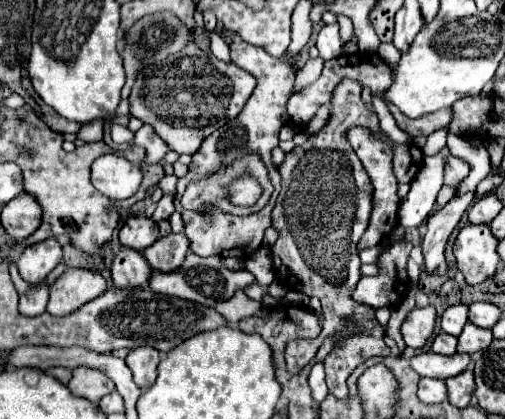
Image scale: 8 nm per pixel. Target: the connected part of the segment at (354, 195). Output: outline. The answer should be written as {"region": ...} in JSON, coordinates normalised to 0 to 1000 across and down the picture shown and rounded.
{"region":[[[681,186],[657,224],[653,282],[650,296],[618,320],[598,348],[586,348],[566,368],[562,387],[550,396],[558,420],[558,453],[539,501],[539,539],[550,549],[550,573],[539,587],[543,649],[550,668],[578,692],[602,697],[606,706],[626,706],[638,721],[638,792],[622,811],[574,811],[566,821],[566,878],[570,888],[594,888],[626,845],[638,807],[669,788],[673,754],[701,749],[717,778],[717,807],[697,807],[677,831],[657,835],[646,859],[646,916],[657,945],[689,955],[689,897],[737,850],[768,850],[772,831],[760,816],[760,778],[741,754],[741,735],[697,716],[701,683],[717,663],[713,616],[705,582],[721,558],[733,506],[737,506],[737,444],[725,420],[725,406],[709,372],[697,363],[681,320],[697,301],[721,301],[741,310],[741,325],[762,337],[780,358],[780,415],[788,434],[812,434],[824,411],[816,396],[828,387],[820,372],[820,348],[784,344],[754,322],[749,301],[749,272],[729,263],[717,243],[717,200],[693,186]]]}

